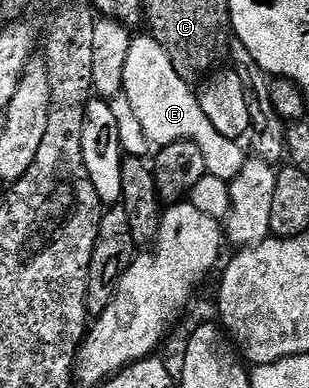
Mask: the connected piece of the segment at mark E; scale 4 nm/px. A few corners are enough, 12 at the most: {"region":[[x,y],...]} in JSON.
{"region":[[136,36],[122,96],[152,146],[192,141],[230,182],[249,153],[209,123],[165,47]]}

